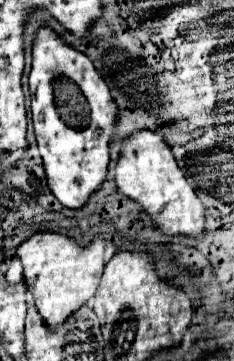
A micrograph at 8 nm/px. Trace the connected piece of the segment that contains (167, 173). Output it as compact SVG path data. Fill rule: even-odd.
M142 130L122 142L122 156L116 164L118 190L136 200L142 210L152 218L154 226L166 236L188 236L200 238L204 228L204 206L198 200L194 188L186 182L184 172L178 168L170 146L164 138L152 130Z

